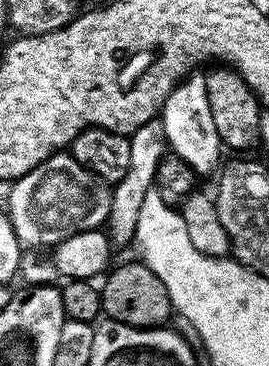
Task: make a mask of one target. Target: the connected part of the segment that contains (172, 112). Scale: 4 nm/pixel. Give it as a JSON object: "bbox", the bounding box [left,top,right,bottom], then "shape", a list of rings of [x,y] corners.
{"bbox":[161,72,221,174],"shape":[[[192,72],[176,85],[174,91],[165,99],[161,110],[166,144],[170,152],[181,157],[192,174],[193,172],[214,174],[221,165],[221,160],[219,161],[221,142],[217,135],[217,127],[213,127],[213,111],[209,111],[209,95],[205,95],[206,82],[207,78],[202,72]]]}

